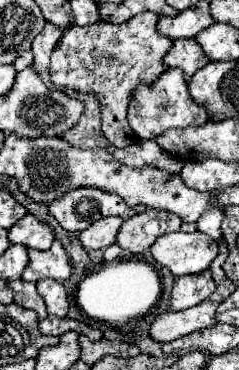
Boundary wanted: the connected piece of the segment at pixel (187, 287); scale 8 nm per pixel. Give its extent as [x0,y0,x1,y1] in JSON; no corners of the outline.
[169,270,215,310]

